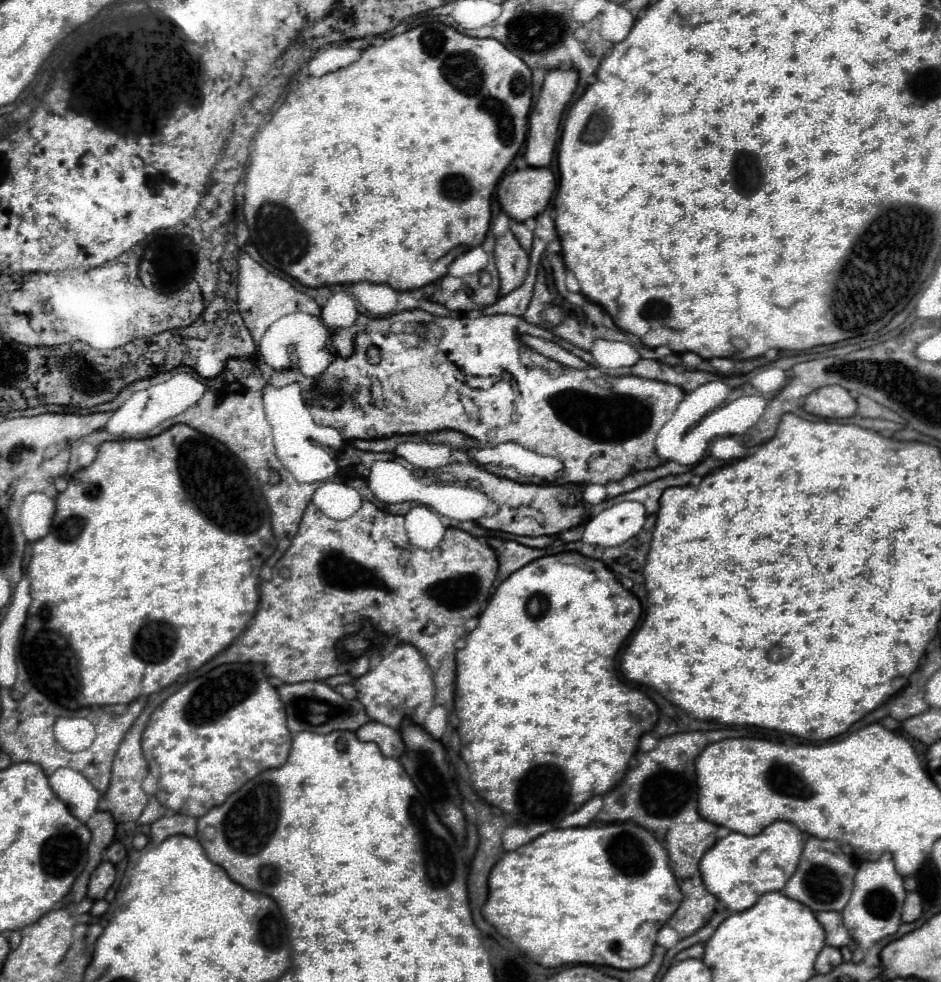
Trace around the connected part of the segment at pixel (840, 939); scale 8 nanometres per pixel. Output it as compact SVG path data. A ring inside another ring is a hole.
M816 912L816 918L824 926L828 946L842 948L850 942L850 934L848 934L848 930L842 922L842 916L838 912Z

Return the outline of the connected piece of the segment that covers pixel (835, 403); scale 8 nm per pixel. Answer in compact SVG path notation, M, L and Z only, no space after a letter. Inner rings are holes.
M824 386L806 396L804 410L822 418L850 418L856 412L856 400L840 386Z

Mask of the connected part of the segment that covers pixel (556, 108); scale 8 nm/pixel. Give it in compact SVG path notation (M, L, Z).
M554 68L554 70L546 72L538 102L536 102L532 114L530 114L530 124L528 124L528 142L526 142L526 152L524 152L524 158L526 158L528 166L540 168L540 166L548 166L552 162L562 112L564 112L566 104L570 102L576 84L578 84L578 70L574 70L574 68L568 68L568 70Z

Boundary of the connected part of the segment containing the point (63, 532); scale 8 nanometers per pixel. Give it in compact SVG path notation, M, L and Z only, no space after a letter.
M176 424L152 438L100 444L96 460L88 468L72 474L68 488L58 494L50 534L32 544L32 560L26 570L26 576L30 578L32 604L28 608L28 620L22 640L22 660L34 686L66 708L128 704L140 696L150 696L162 690L180 676L198 670L212 656L230 646L258 608L260 568L276 548L268 506L264 498L260 500L256 480L250 478L244 464L228 448L224 458L224 444L218 444L218 440L212 440L210 436L204 436L200 432L196 432L196 440L190 438L194 438L194 428Z

